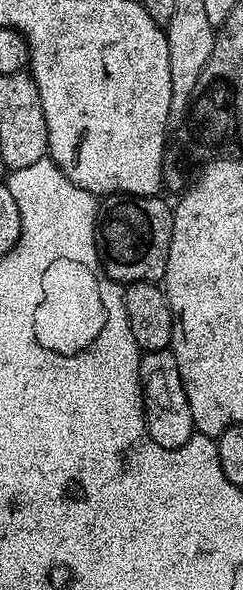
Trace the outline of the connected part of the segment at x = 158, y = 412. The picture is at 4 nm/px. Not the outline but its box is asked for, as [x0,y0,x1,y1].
[140,350,194,450]

